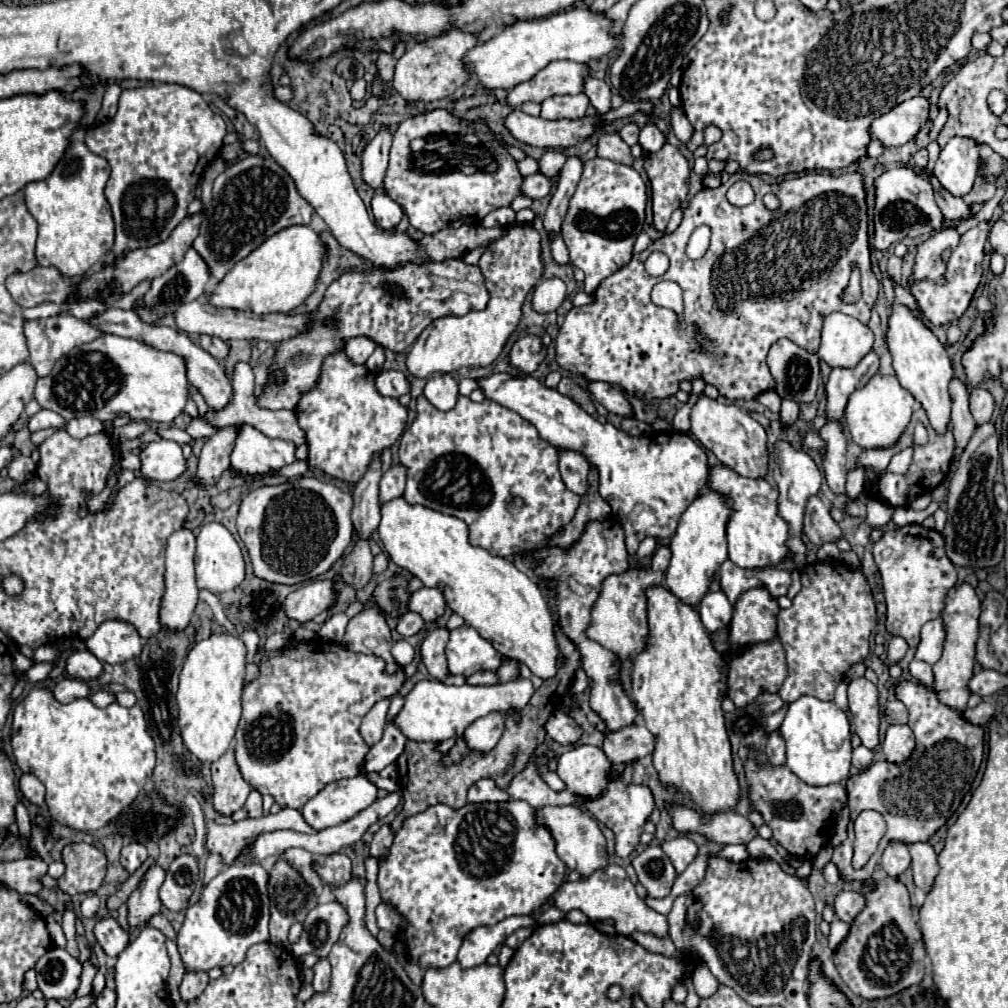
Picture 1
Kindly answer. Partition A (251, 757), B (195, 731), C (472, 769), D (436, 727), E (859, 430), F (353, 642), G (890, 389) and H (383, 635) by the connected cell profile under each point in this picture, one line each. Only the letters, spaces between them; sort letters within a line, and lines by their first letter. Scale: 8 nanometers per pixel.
A
B
C
D
E G
F H

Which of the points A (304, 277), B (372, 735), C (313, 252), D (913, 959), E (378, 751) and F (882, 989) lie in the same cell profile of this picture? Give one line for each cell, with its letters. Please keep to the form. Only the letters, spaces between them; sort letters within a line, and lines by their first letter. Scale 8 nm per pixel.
A C
B
D F
E

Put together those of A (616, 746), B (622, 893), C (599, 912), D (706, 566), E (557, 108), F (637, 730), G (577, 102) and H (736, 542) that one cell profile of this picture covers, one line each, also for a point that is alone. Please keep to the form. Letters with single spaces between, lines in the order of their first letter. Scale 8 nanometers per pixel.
A F
B C
D
E G
H

